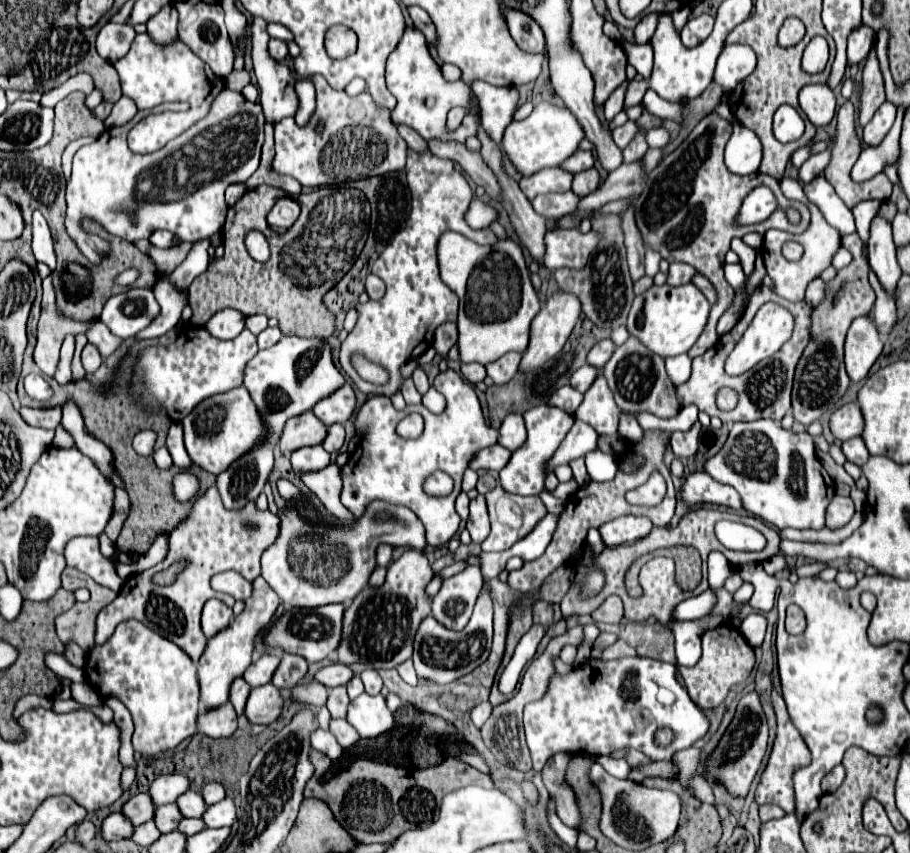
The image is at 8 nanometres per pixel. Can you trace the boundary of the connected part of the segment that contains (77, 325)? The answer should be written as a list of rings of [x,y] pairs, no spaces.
[[[44,298],[42,300],[42,314],[38,322],[38,344],[34,350],[34,362],[46,376],[54,376],[58,362],[60,362],[60,344],[66,334],[80,334],[90,328],[94,320],[64,320],[62,314],[58,314],[56,300]]]

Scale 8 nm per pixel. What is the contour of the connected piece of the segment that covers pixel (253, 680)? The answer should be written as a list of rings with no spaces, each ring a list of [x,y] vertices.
[[[264,654],[260,660],[250,664],[244,678],[246,678],[246,682],[250,682],[250,686],[268,684],[272,680],[274,670],[278,668],[278,664],[280,664],[280,658],[276,654]]]

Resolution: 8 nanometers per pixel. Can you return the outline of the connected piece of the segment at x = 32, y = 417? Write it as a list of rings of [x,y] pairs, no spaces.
[[[52,406],[52,408],[22,408],[20,414],[28,424],[40,426],[40,428],[56,428],[60,424],[60,416],[62,416],[58,406]]]

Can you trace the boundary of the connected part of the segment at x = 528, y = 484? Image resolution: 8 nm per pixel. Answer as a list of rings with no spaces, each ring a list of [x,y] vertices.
[[[544,404],[544,406],[530,408],[524,414],[524,422],[526,422],[528,438],[526,438],[524,446],[520,446],[518,450],[512,452],[510,462],[500,472],[500,486],[510,494],[530,496],[530,494],[540,494],[540,490],[544,488],[542,462],[546,462],[546,458],[550,458],[550,454],[554,454],[556,448],[560,446],[560,442],[566,438],[566,434],[574,426],[574,416],[560,410],[560,408],[556,408],[556,406]]]

